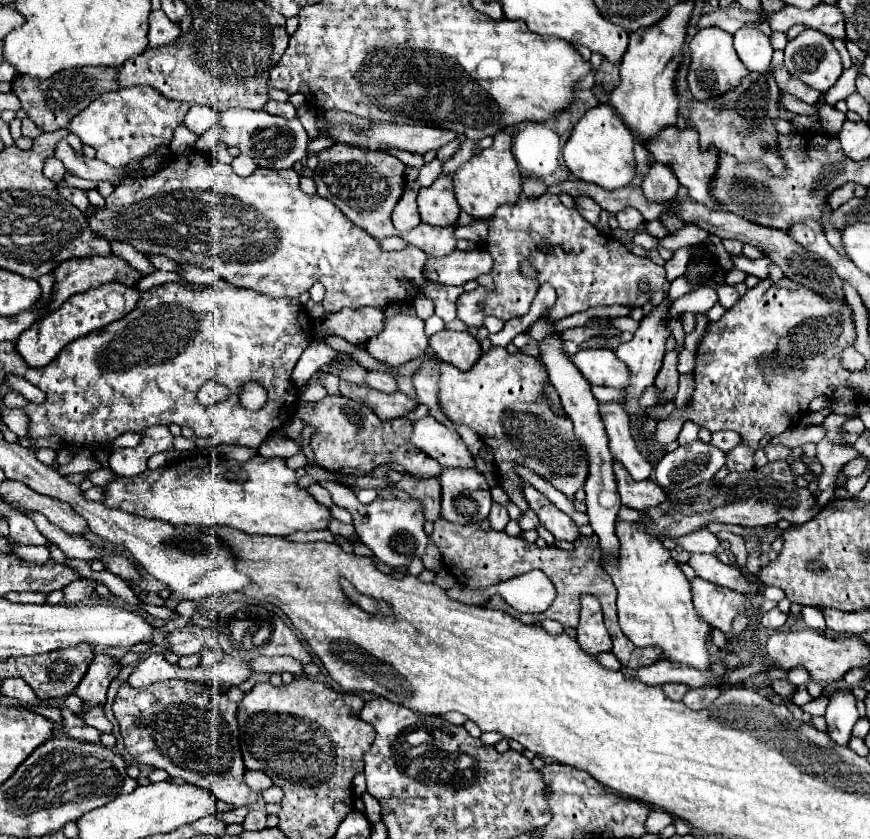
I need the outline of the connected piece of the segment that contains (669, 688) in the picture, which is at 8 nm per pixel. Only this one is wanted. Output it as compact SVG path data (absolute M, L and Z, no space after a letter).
M664 684L662 690L664 690L664 694L666 694L670 700L682 700L684 692L688 690L688 686L684 686L684 684Z

